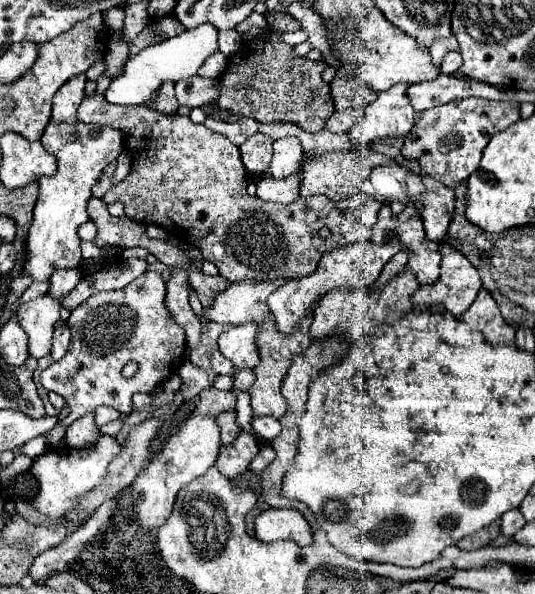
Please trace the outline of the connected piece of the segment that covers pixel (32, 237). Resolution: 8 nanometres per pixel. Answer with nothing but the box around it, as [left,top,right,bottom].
[23,75,123,281]

